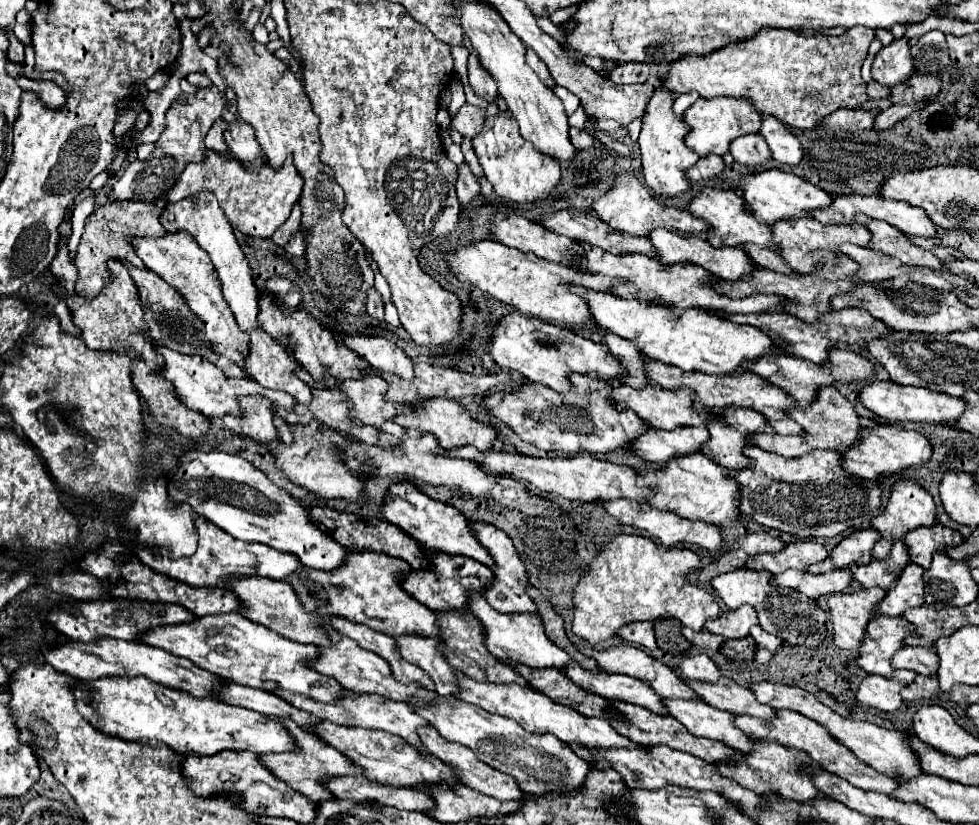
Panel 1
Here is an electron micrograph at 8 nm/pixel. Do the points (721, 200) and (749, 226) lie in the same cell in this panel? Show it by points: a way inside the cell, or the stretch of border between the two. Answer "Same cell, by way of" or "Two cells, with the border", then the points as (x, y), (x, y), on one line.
Same cell, by way of (729, 221)

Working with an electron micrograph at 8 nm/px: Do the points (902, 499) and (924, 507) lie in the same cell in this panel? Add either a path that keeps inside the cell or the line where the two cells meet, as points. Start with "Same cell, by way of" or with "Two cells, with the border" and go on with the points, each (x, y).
Same cell, by way of (912, 506)

